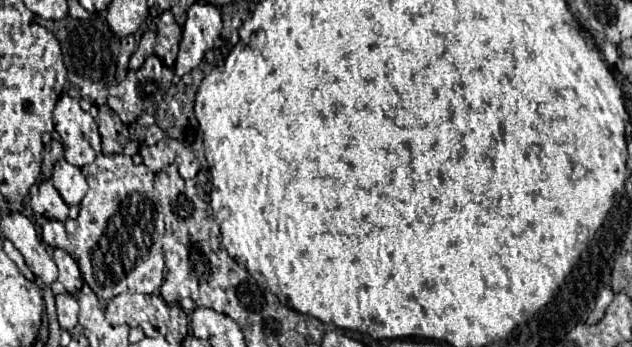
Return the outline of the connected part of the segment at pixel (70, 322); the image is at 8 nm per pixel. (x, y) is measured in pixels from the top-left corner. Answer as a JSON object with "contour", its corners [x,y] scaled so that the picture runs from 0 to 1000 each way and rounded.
{"contour":[[[87,853],[87,882],[90,882],[90,922],[97,951],[116,951],[123,931],[125,876],[116,853]]]}

